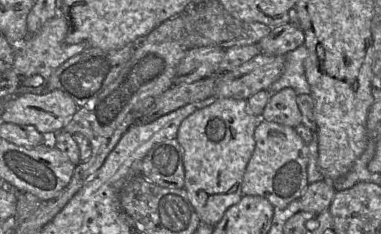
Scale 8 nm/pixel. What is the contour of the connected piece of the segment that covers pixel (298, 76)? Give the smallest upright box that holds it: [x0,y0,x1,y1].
[268,44,311,95]

